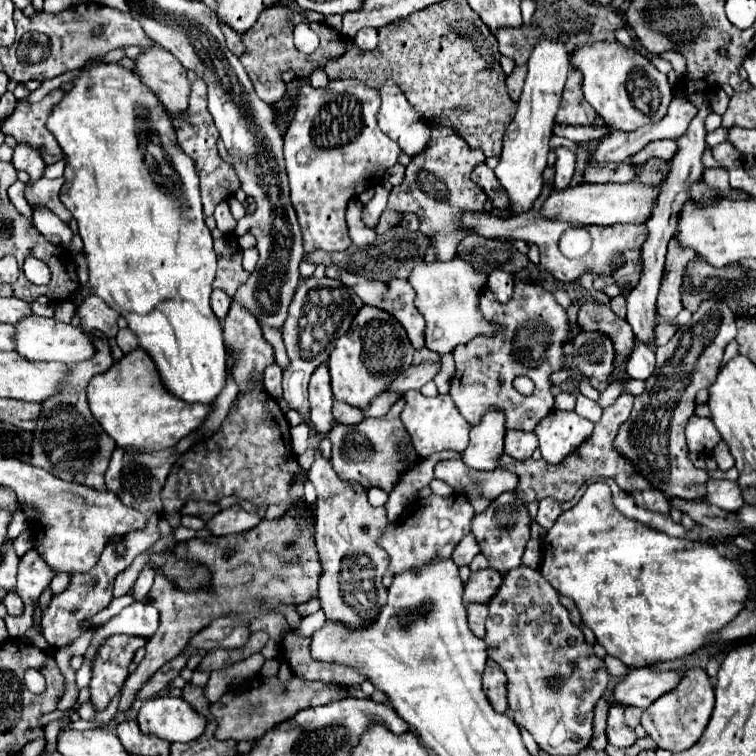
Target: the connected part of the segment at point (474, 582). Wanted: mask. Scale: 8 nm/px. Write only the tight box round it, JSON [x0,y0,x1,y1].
[463,568,502,604]

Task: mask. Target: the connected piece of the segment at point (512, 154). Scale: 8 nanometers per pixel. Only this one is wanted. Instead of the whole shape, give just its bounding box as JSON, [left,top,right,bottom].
[496,36,568,212]

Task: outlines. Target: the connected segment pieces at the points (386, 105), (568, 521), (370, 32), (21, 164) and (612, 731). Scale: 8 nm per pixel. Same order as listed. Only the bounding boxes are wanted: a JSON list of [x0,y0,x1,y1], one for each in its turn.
[[376,82,430,156],[540,482,748,668],[354,28,378,50],[12,144,44,180],[606,704,636,748]]

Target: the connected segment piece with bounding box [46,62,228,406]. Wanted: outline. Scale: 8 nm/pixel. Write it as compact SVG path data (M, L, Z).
M90 62L86 66L86 70L74 80L74 90L70 90L62 98L62 102L58 106L54 106L52 116L48 118L46 126L48 126L48 130L52 130L52 134L60 142L60 146L64 150L64 156L66 156L66 162L68 162L66 164L66 172L64 172L64 180L66 182L62 186L60 200L72 212L74 220L78 222L78 230L80 230L80 236L84 240L84 254L86 254L86 260L88 260L90 280L88 280L86 286L80 286L78 296L82 298L82 296L94 294L94 296L100 296L112 310L116 310L120 314L136 314L136 318L126 318L128 328L136 334L138 346L156 364L156 370L160 374L160 380L162 380L164 388L170 394L174 394L176 398L184 400L184 402L198 402L198 404L212 406L216 402L218 394L224 390L226 378L228 378L222 324L212 314L212 306L210 306L212 280L214 280L214 274L216 274L216 254L214 254L214 248L212 248L212 234L210 234L208 226L204 224L204 216L202 216L202 202L200 202L198 176L196 176L196 170L194 170L194 162L178 146L176 134L174 134L174 126L172 126L170 118L166 116L164 106L140 82L140 76L134 74L132 70L120 68L118 64L94 64L94 62Z

